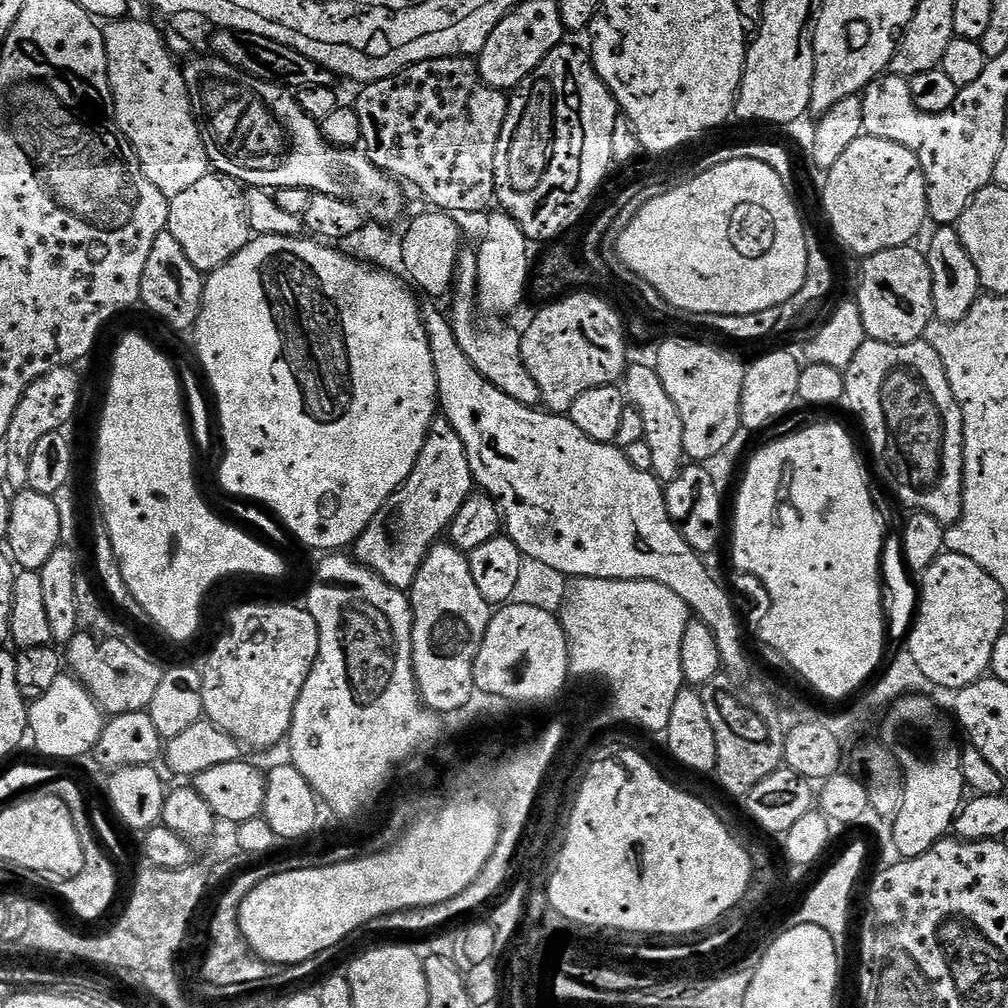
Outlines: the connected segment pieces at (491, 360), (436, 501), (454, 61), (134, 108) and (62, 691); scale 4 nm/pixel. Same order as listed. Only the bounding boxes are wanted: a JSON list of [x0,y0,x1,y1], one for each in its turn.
[[450,250,541,408],[355,420,473,589],[354,56,509,214],[103,18,210,198],[28,674,106,761]]

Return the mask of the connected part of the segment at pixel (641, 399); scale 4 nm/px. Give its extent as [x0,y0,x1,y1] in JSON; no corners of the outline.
[622,364,686,486]

